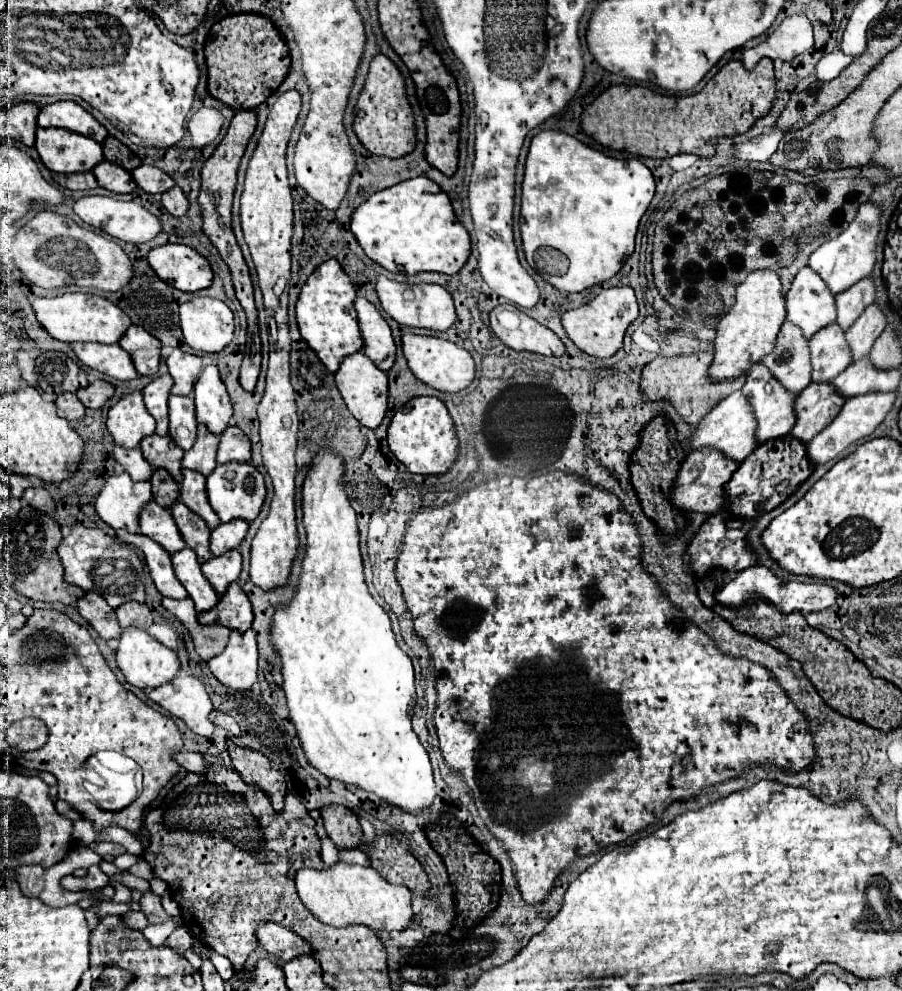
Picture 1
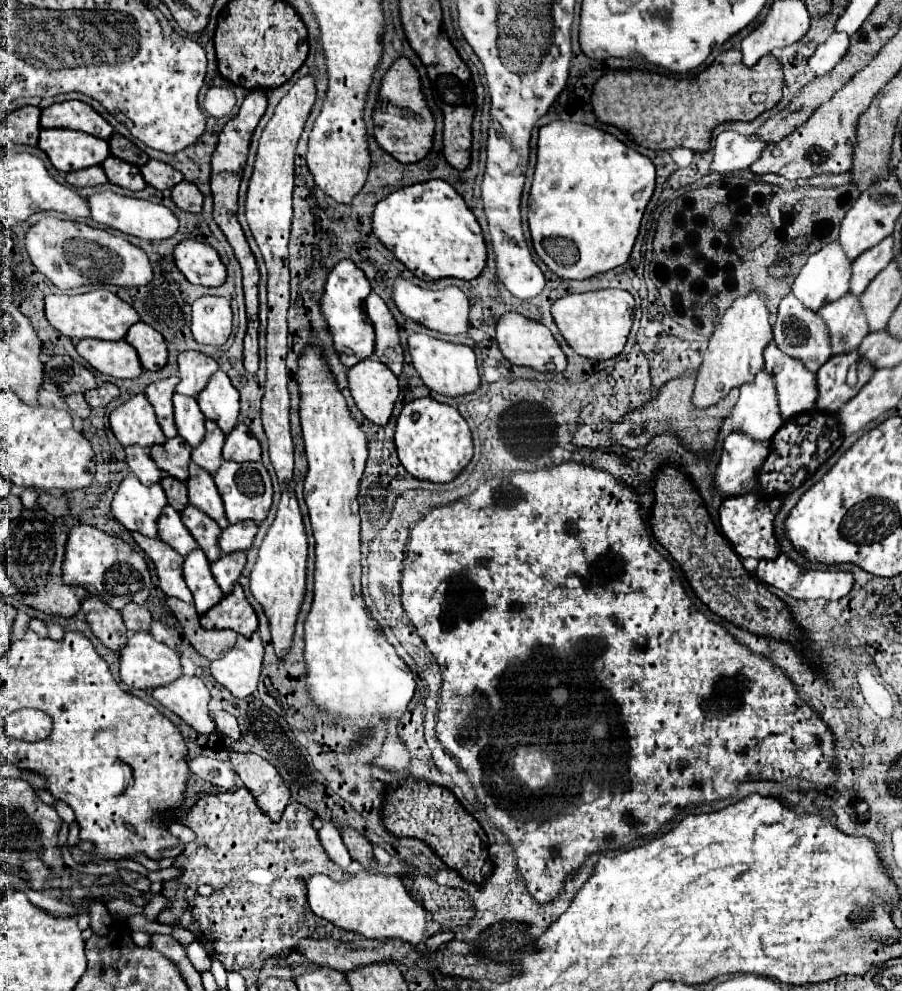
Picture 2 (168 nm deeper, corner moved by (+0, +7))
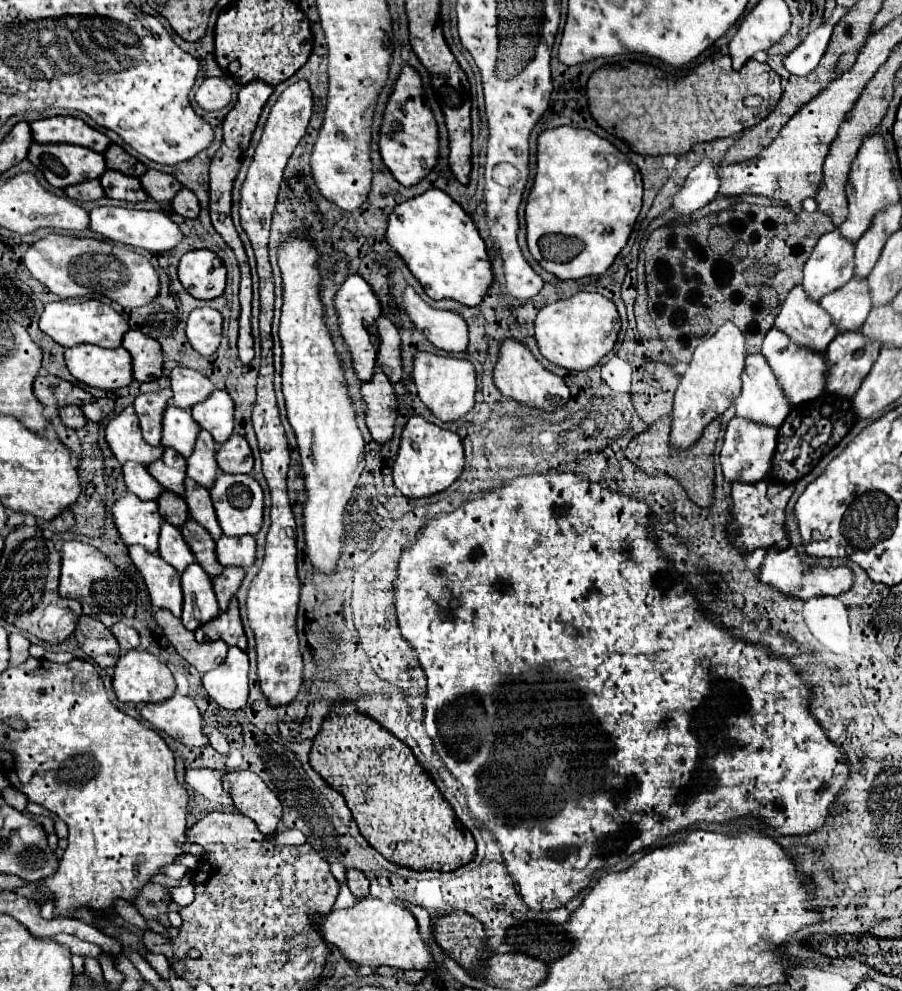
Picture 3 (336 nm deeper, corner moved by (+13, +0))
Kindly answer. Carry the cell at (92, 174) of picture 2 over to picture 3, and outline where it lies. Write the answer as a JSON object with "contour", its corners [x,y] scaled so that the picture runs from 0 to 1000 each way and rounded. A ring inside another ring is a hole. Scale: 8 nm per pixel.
{"contour":[[[93,182],[89,186],[82,186],[82,188],[75,188],[71,190],[71,196],[75,200],[82,200],[86,204],[95,204],[95,202],[106,202],[106,200],[113,200],[115,198],[115,192],[111,188],[111,182]]]}

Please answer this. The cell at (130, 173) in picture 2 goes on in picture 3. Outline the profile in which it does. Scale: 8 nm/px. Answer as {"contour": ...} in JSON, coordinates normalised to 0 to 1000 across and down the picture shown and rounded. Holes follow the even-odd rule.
{"contour":[[[118,172],[111,180],[113,190],[120,200],[140,202],[140,204],[160,204],[164,198],[155,188],[155,182],[149,178],[140,178],[131,172]]]}

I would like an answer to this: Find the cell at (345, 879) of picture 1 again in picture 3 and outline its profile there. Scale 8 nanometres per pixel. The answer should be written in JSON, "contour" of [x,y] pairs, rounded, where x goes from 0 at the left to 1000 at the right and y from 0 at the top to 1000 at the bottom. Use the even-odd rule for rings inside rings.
{"contour":[[[406,904],[395,908],[390,916],[368,918],[364,922],[344,922],[341,926],[353,936],[357,947],[364,953],[370,953],[375,959],[379,959],[381,967],[397,977],[401,975],[410,975],[412,979],[421,975],[432,975],[439,979],[481,977],[479,963],[475,961],[463,942],[461,926],[446,912]]]}

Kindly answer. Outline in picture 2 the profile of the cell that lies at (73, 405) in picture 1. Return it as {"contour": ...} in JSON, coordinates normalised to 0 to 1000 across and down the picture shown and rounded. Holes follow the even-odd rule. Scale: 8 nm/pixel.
{"contour":[[[76,399],[72,405],[74,405],[76,413],[79,413],[85,421],[90,421],[90,423],[96,423],[96,421],[99,421],[101,411],[96,409],[96,405],[94,405],[92,399]]]}

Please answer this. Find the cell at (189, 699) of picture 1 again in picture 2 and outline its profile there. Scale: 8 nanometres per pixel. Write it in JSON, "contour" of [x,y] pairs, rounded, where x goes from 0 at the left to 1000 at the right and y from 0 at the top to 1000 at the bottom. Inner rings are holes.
{"contour":[[[198,683],[196,687],[174,693],[170,697],[170,705],[174,705],[181,713],[198,721],[210,734],[218,740],[232,742],[238,738],[238,730],[232,724],[232,697],[221,683]]]}

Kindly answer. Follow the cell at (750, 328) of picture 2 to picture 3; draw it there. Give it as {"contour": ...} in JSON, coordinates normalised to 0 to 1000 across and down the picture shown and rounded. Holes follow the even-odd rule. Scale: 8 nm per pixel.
{"contour":[[[803,325],[787,341],[780,341],[774,351],[769,353],[769,361],[765,363],[761,375],[756,377],[754,390],[747,400],[745,412],[745,450],[761,452],[767,450],[785,426],[792,420],[798,420],[807,410],[812,410],[814,402],[820,398],[823,383],[820,377],[825,375],[827,365],[827,341],[814,325]]]}

